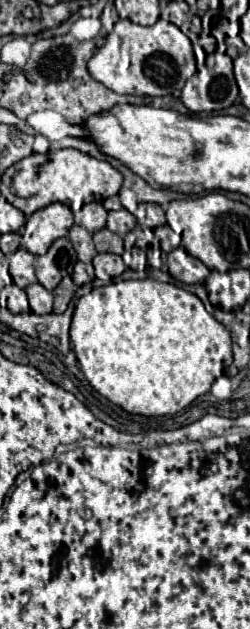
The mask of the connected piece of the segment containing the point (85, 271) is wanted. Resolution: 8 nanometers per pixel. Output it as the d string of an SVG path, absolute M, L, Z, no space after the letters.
M81 261L75 263L72 272L72 280L76 282L76 286L88 284L88 282L92 282L92 278L95 278L92 263L86 264Z

